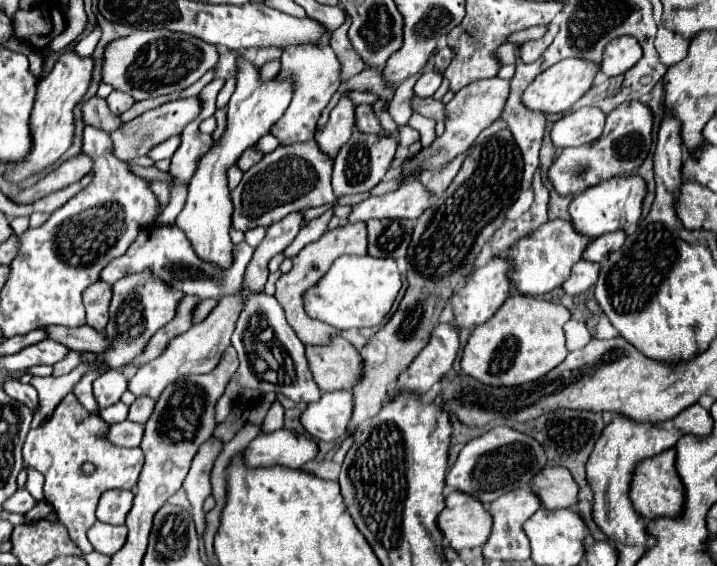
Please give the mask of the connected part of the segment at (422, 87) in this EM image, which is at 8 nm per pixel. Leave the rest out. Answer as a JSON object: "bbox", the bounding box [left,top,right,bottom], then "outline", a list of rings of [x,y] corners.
{"bbox":[415,71,443,97],"outline":[[[425,71],[419,77],[419,81],[415,83],[415,95],[417,97],[431,97],[439,89],[441,81],[443,79],[441,79],[441,75],[437,71]]]}

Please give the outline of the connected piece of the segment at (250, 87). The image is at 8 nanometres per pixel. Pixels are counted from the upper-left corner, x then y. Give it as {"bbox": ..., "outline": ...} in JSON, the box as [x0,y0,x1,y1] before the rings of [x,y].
{"bbox":[175,55,293,271],"outline":[[[245,55],[237,57],[237,85],[227,105],[227,129],[219,143],[211,147],[211,151],[201,159],[189,189],[187,189],[187,201],[181,213],[175,219],[175,227],[179,227],[187,239],[191,241],[191,247],[195,255],[205,261],[213,263],[217,269],[227,271],[233,263],[231,251],[233,243],[229,239],[231,229],[231,201],[229,201],[229,189],[227,189],[227,167],[235,165],[241,151],[257,143],[269,129],[275,125],[275,121],[285,113],[285,109],[291,103],[293,95],[293,81],[287,79],[261,79],[259,67],[247,59]]]}

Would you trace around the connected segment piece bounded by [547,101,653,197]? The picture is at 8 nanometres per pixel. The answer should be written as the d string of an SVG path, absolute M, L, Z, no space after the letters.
M641 101L621 103L615 111L611 111L607 115L607 125L605 125L601 139L597 139L589 145L561 149L561 153L555 157L553 165L547 171L547 177L553 185L553 189L563 197L579 195L579 193L587 191L589 187L609 181L611 177L633 175L649 153L651 131L653 131L653 117L645 103L641 103Z

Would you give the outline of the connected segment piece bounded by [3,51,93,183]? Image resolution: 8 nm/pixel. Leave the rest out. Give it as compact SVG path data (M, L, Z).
M73 51L71 53L61 53L59 61L55 63L53 71L39 81L33 111L31 111L31 151L23 161L17 163L5 163L5 173L3 177L11 183L21 183L29 179L35 173L41 173L45 167L53 165L71 145L73 141L73 107L83 101L83 95L89 87L91 81L91 71L93 71L93 61L89 57L81 59Z

